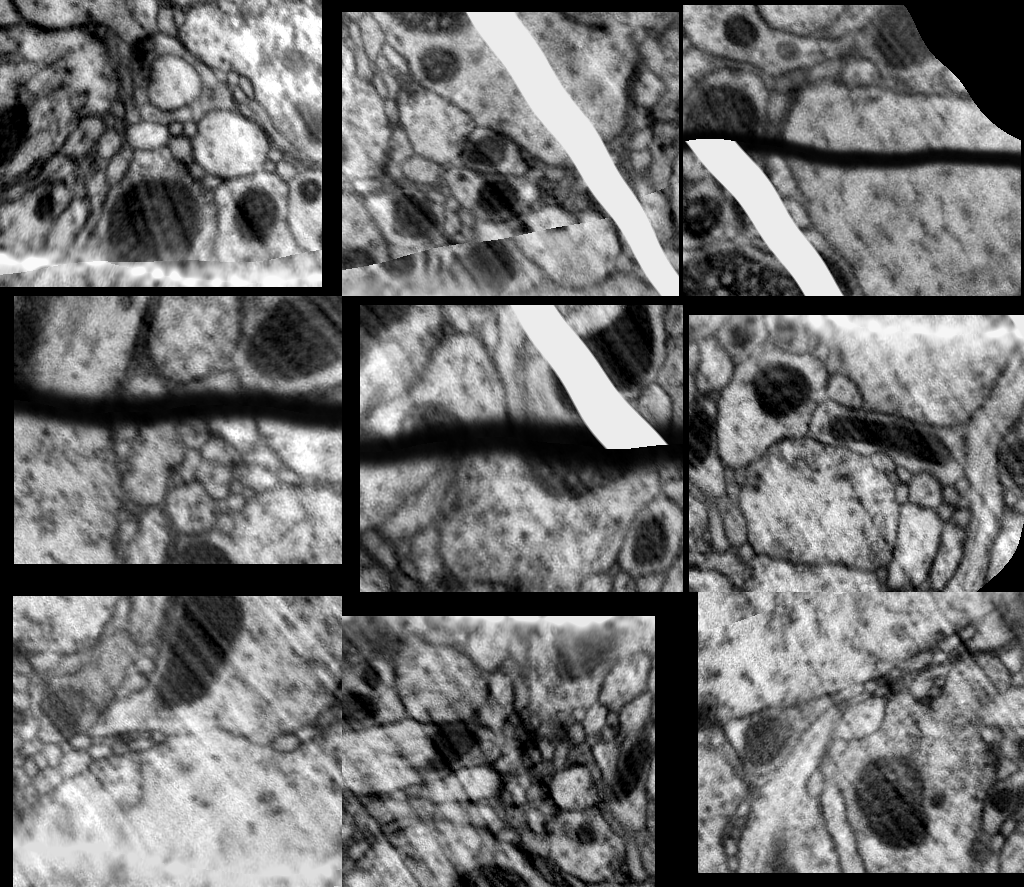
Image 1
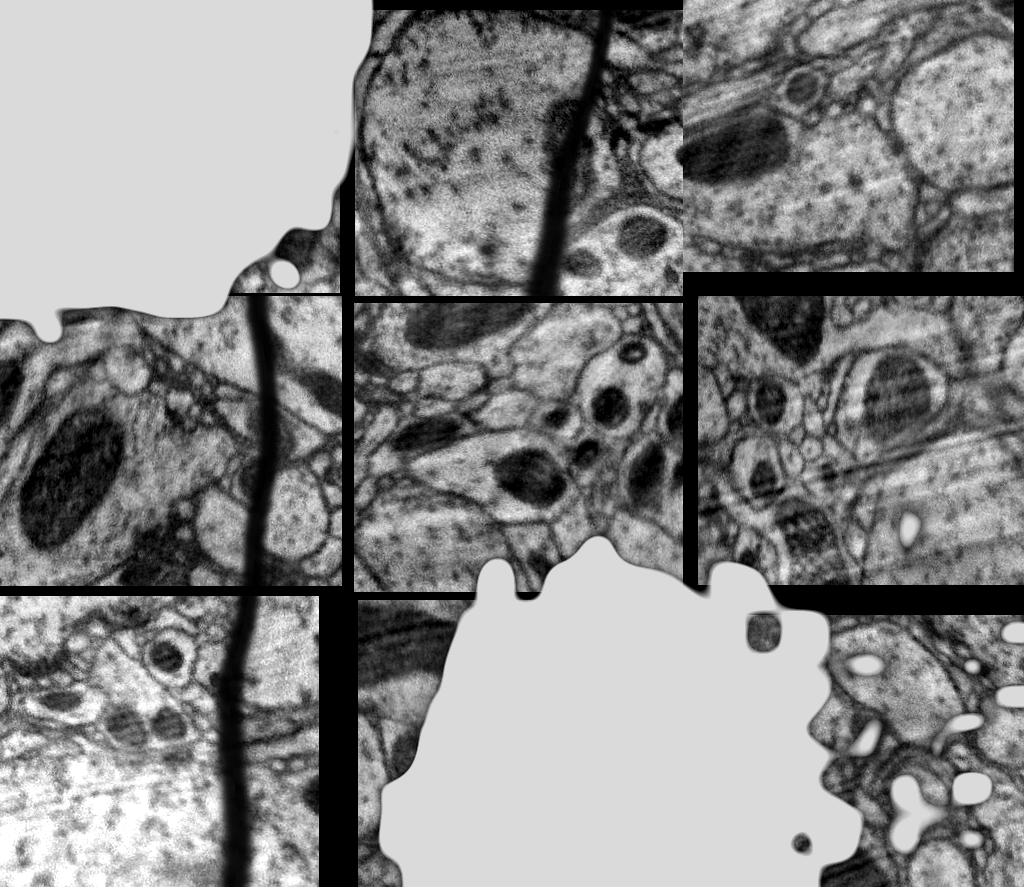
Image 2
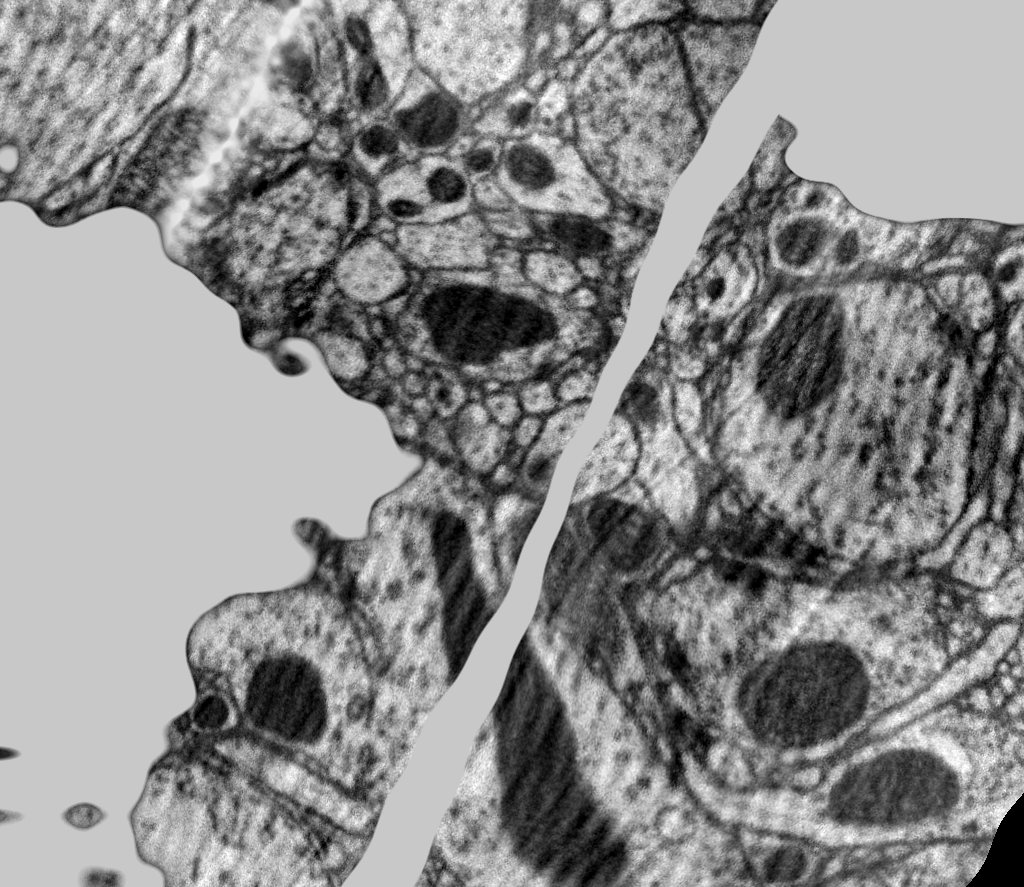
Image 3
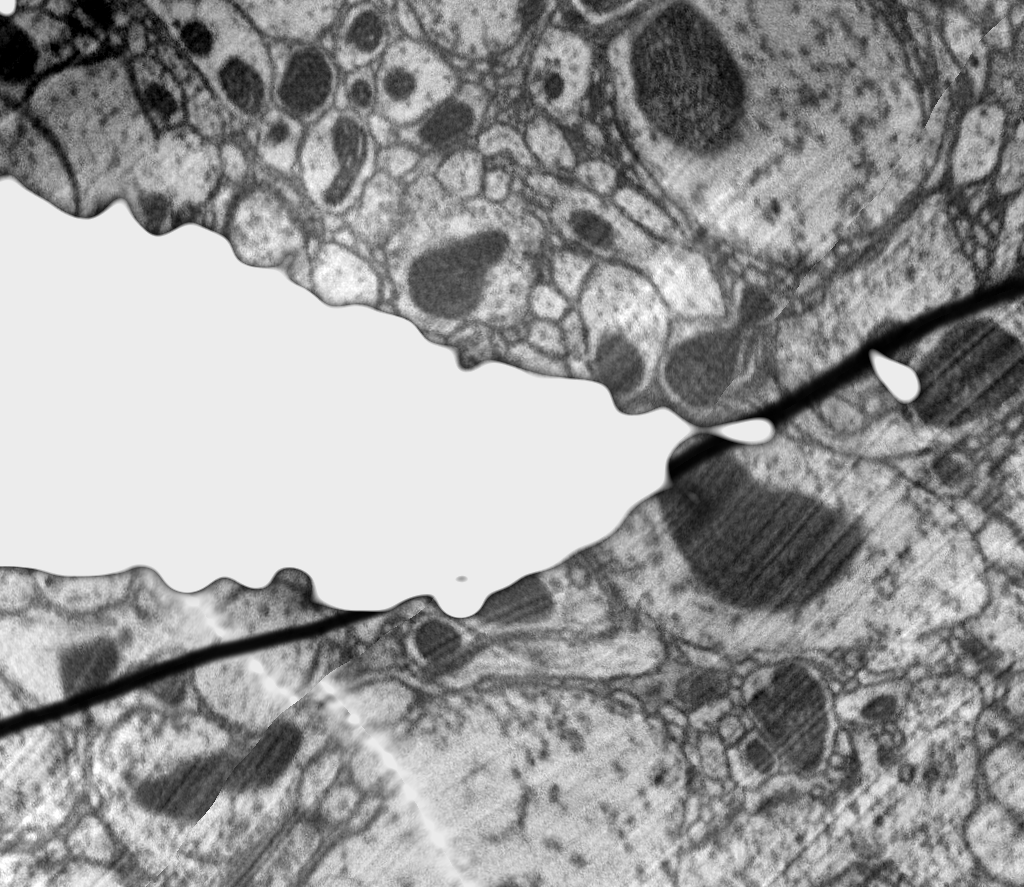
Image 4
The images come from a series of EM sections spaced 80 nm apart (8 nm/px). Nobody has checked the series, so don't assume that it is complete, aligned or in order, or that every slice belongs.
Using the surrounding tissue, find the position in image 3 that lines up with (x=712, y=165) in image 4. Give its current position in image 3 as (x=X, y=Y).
(x=771, y=420)

